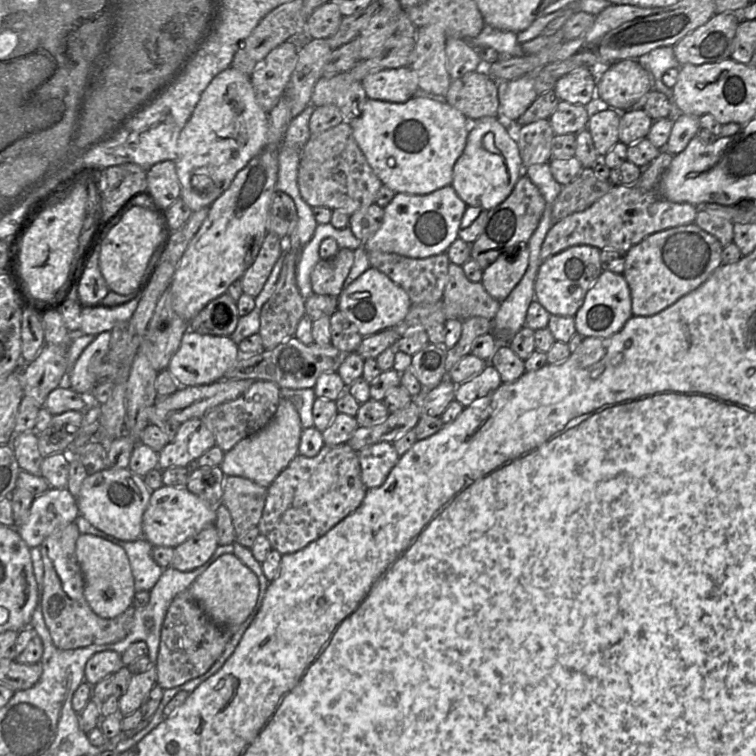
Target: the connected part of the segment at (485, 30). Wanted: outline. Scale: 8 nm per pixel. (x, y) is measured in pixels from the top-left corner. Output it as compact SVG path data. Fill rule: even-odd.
M484 25L479 35L474 39L468 40L472 46L491 47L496 50L501 57L523 56L521 44L517 41L517 33L512 31L503 31Z

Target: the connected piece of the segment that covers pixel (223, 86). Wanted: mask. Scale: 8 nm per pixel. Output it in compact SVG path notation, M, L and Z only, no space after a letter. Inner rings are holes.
M233 67L220 72L201 94L178 138L175 167L180 198L192 212L210 207L236 174L269 144L268 113L256 100L250 76Z

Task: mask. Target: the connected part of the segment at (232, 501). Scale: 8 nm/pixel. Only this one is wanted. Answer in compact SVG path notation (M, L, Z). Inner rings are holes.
M243 477L224 478L222 503L231 514L236 538L258 525L267 491L268 487Z

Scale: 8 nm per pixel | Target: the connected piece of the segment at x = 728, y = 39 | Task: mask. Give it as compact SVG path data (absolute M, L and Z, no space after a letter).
M739 12L713 15L706 23L673 46L678 63L701 65L730 58L736 30L741 20Z

